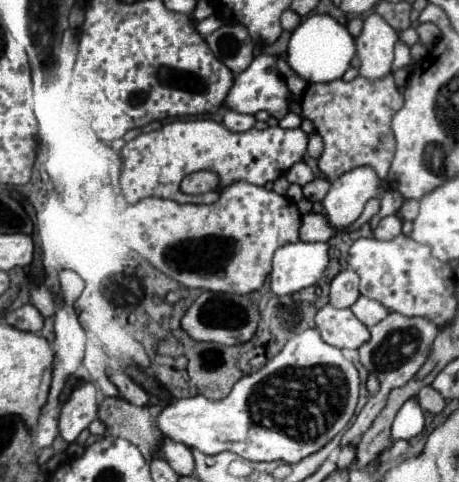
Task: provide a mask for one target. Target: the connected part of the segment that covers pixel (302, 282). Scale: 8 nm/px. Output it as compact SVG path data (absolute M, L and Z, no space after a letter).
M293 242L281 246L273 256L271 290L277 296L299 292L317 284L329 264L327 242Z

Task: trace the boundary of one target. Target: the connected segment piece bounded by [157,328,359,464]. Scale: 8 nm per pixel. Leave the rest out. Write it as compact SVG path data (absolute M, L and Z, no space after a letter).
M311 328L311 330L305 330L305 332L301 332L301 334L295 334L295 336L285 344L285 348L283 348L275 358L271 358L259 372L249 374L249 376L243 376L243 378L233 386L233 390L231 390L231 394L229 394L227 398L213 402L213 400L207 400L205 396L193 396L193 398L183 398L183 400L171 402L171 404L157 416L157 428L159 428L159 432L161 432L163 436L171 438L173 442L183 442L185 446L197 448L197 450L201 450L203 454L211 454L211 456L213 456L213 454L219 454L219 452L229 450L229 452L235 452L235 454L239 454L241 458L251 460L251 462L283 460L283 462L295 464L295 462L299 462L301 458L305 458L305 456L317 452L319 448L323 448L337 432L341 432L341 430L347 426L347 422L351 420L351 416L353 416L353 412L355 412L357 396L359 396L359 372L357 372L357 368L353 366L353 362L349 362L349 360L341 354L339 348L335 348L335 346L323 342L323 338L319 336L319 332L317 332L315 328Z

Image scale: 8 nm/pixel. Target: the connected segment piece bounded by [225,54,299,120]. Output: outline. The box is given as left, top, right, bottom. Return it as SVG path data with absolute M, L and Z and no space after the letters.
M259 54L255 56L255 60L251 62L251 66L235 76L235 84L229 90L229 96L225 100L225 104L237 112L243 114L257 114L259 110L269 112L271 116L275 116L277 120L281 120L285 114L289 114L289 104L291 102L299 102L299 96L291 94L285 80L279 76L277 70L277 56L267 56L267 54Z

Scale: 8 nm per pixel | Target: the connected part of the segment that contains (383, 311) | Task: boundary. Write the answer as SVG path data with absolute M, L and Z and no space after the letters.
M359 296L357 302L351 306L351 310L353 310L353 314L355 314L367 328L375 326L377 322L381 322L381 320L389 314L389 310L387 310L383 304L379 304L377 300L365 298L365 296Z

